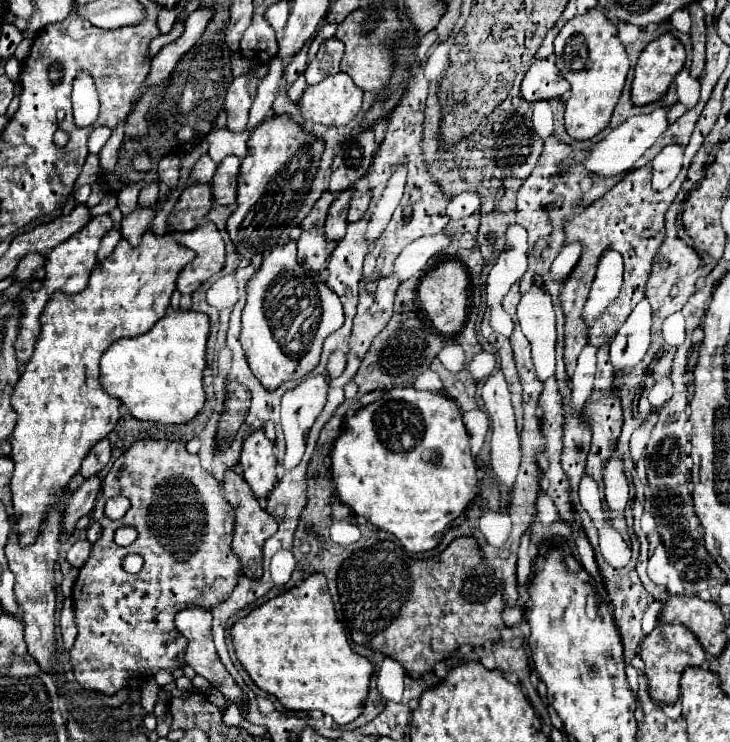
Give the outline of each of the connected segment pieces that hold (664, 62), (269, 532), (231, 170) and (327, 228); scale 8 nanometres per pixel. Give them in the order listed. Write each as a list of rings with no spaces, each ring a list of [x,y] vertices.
[[[673,34],[649,42],[635,66],[631,100],[635,106],[651,104],[665,96],[675,76],[683,70],[685,48]]]
[[[229,470],[225,474],[223,490],[225,490],[225,500],[229,500],[229,504],[235,510],[233,552],[239,556],[239,560],[243,564],[243,574],[251,580],[259,580],[263,576],[263,544],[267,538],[271,538],[277,532],[277,522],[261,508],[259,500],[253,496],[251,488],[247,486],[247,482],[237,472]]]
[[[227,156],[223,162],[217,164],[217,172],[213,174],[211,180],[211,190],[213,190],[213,200],[221,206],[235,204],[237,198],[237,172],[239,172],[241,160],[237,156]]]
[[[353,190],[351,192],[341,192],[341,196],[337,196],[335,202],[331,204],[329,216],[327,216],[325,226],[323,226],[323,232],[325,232],[325,238],[327,240],[339,242],[345,236],[345,228],[347,228],[345,212],[349,208],[349,196],[351,194],[353,194]]]

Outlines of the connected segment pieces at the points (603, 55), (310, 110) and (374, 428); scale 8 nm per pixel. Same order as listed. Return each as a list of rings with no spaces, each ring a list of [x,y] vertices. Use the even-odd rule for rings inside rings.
[[[593,8],[575,16],[561,28],[555,38],[555,58],[559,72],[571,84],[571,96],[565,102],[565,130],[573,140],[591,140],[609,126],[611,114],[621,96],[629,72],[625,46],[607,16],[599,8]]]
[[[349,74],[327,76],[319,84],[307,86],[301,96],[299,108],[301,114],[325,126],[343,126],[349,124],[361,110],[363,90],[357,88]]]
[[[393,388],[393,390],[387,390],[373,404],[359,408],[355,412],[355,416],[347,420],[347,430],[337,438],[333,454],[331,454],[331,460],[333,460],[331,476],[333,476],[335,488],[337,488],[339,500],[343,504],[347,504],[357,516],[365,516],[371,524],[375,524],[381,530],[393,534],[411,552],[427,552],[427,550],[437,548],[437,544],[441,542],[445,530],[453,524],[455,518],[459,518],[463,514],[463,510],[473,502],[473,498],[479,492],[477,464],[475,464],[475,456],[469,450],[469,434],[465,430],[465,424],[463,424],[461,416],[463,416],[463,412],[459,410],[459,406],[451,398],[447,398],[445,394],[441,394],[441,392],[421,392],[421,390],[415,390],[415,388]]]

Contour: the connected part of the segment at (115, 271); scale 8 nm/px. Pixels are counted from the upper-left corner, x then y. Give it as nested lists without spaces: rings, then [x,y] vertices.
[[[145,232],[137,248],[129,246],[127,240],[121,240],[113,254],[101,262],[101,268],[91,272],[89,284],[77,296],[67,296],[57,292],[49,306],[41,312],[41,332],[35,344],[35,352],[25,366],[17,386],[13,388],[11,408],[17,414],[15,428],[9,436],[11,460],[15,464],[11,476],[11,502],[15,508],[15,522],[19,536],[37,536],[45,522],[45,516],[51,506],[61,500],[61,494],[67,490],[71,478],[79,472],[83,458],[89,450],[103,440],[119,420],[119,404],[113,400],[99,384],[99,360],[109,344],[127,338],[141,336],[149,332],[157,320],[161,320],[169,308],[171,294],[175,290],[175,280],[183,266],[195,258],[195,252],[181,248],[173,234],[155,236]]]

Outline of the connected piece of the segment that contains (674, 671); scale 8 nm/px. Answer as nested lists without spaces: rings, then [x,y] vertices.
[[[657,624],[653,632],[643,640],[639,656],[645,664],[643,674],[647,676],[649,696],[659,706],[675,704],[679,700],[679,678],[683,670],[689,666],[701,666],[705,662],[705,650],[683,624]]]

